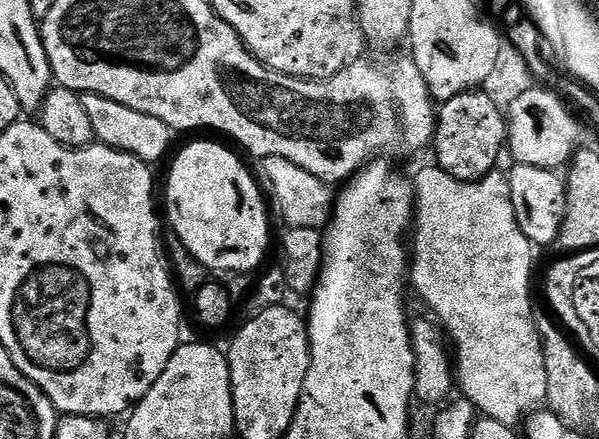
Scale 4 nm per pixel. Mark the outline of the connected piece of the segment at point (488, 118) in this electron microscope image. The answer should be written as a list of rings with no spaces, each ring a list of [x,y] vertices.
[[[481,89],[452,96],[436,110],[434,127],[433,161],[448,176],[465,182],[479,182],[484,176],[495,173],[498,157],[504,154],[508,142],[508,118]]]

